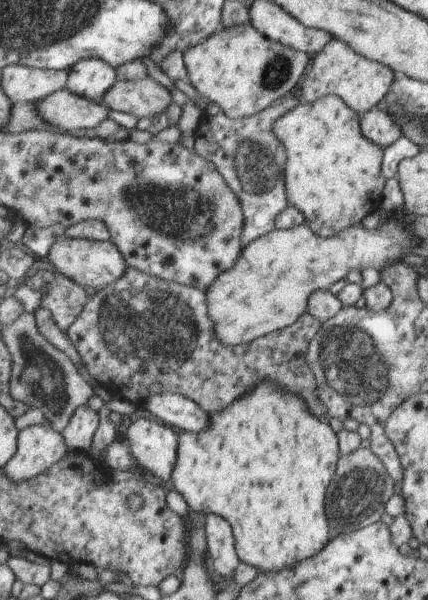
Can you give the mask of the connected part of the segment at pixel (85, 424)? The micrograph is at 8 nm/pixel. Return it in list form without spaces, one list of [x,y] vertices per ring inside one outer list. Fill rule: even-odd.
[[[86,403],[74,411],[68,429],[64,430],[62,435],[71,452],[84,453],[92,447],[92,439],[98,427],[100,415]]]

